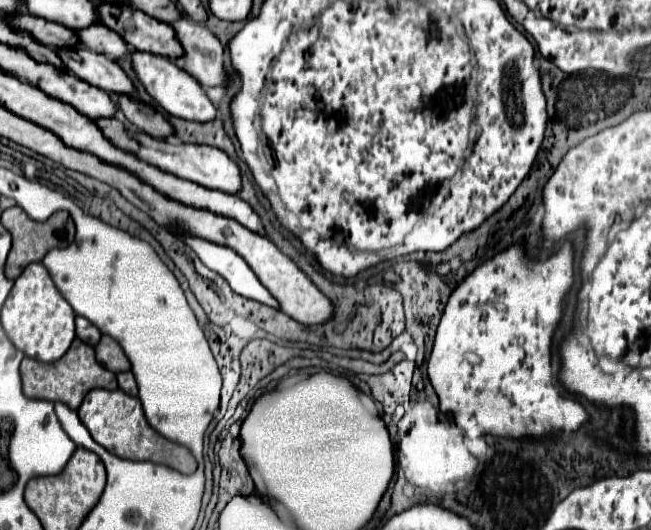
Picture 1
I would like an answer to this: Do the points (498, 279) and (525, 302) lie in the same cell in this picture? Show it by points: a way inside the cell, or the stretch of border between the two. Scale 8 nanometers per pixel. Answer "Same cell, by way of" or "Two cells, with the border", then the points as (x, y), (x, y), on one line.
Same cell, by way of (514, 293)

